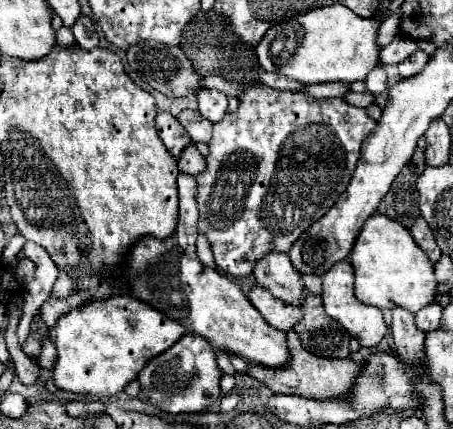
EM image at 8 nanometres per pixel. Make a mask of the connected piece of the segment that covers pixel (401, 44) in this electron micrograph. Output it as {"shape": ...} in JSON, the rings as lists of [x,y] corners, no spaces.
{"shape":[[[397,34],[393,42],[381,50],[381,64],[399,64],[405,58],[409,58],[417,48],[419,46],[411,38]]]}

